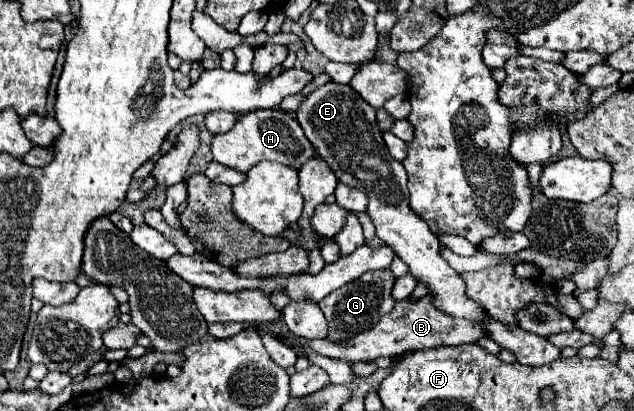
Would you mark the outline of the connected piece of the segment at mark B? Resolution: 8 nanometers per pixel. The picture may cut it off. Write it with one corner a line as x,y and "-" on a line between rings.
423,296
419,302
409,302
401,300
395,304
395,308
381,316
381,320
357,334
355,338
343,340
343,342
331,342
329,338
317,338
317,340
307,340
307,348
311,352
323,354
327,358
335,360
345,360
345,362
359,362
359,360
375,360
379,356
395,358
411,350
423,350
423,348
437,348
437,346
457,346
457,344
469,344
477,342
483,336
479,326
473,326
471,322
463,322
459,318
447,316
443,312
437,312
433,304
429,304
429,296

